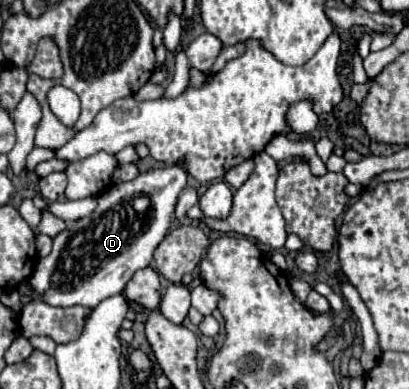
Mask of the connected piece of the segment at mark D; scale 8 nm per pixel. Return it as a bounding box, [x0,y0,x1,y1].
[29,165,187,307]

